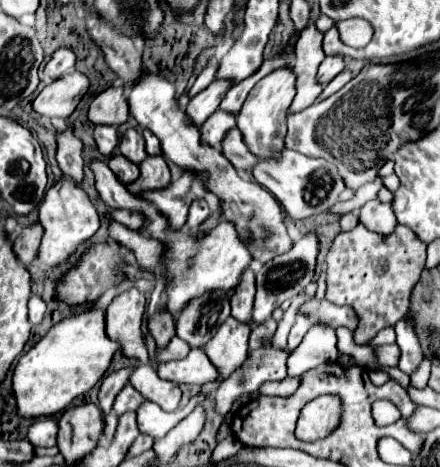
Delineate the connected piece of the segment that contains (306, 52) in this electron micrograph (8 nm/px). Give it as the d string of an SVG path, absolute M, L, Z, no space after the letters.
M306 26L296 44L296 64L294 64L296 98L290 106L292 112L300 112L312 106L322 92L322 84L316 82L316 68L324 60L320 40L322 40L322 32L318 32L316 26Z

